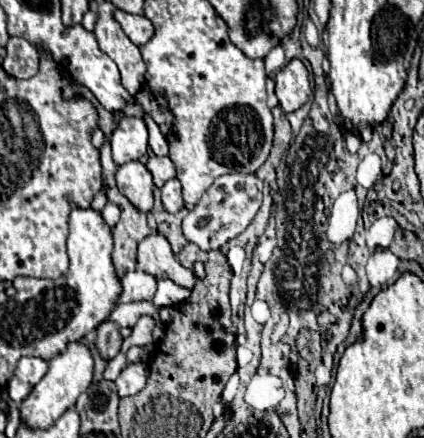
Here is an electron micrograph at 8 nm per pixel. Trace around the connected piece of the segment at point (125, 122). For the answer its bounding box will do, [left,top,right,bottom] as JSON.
[112,115,148,165]

